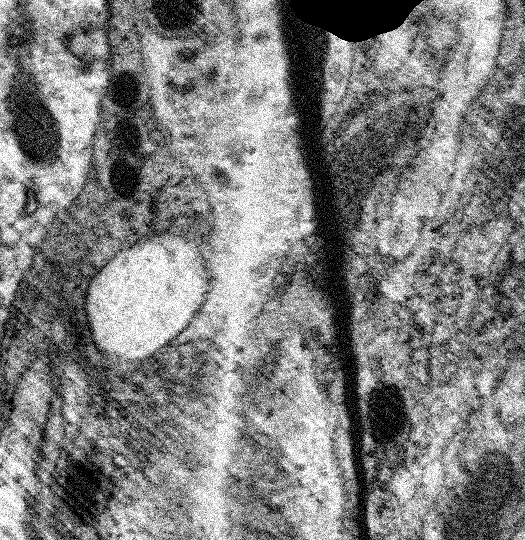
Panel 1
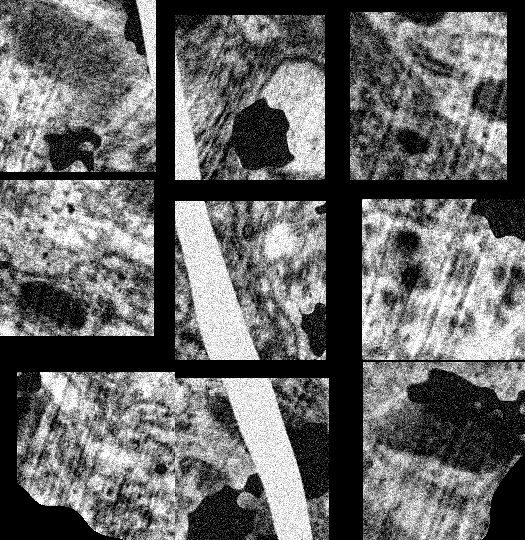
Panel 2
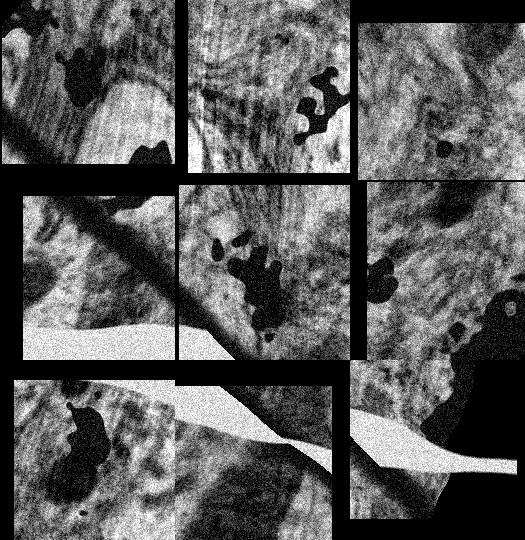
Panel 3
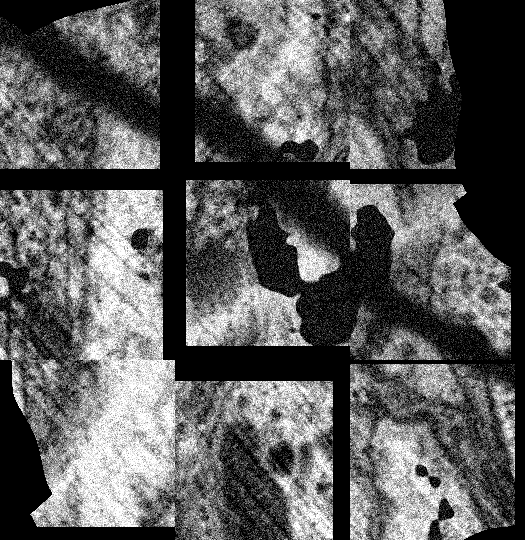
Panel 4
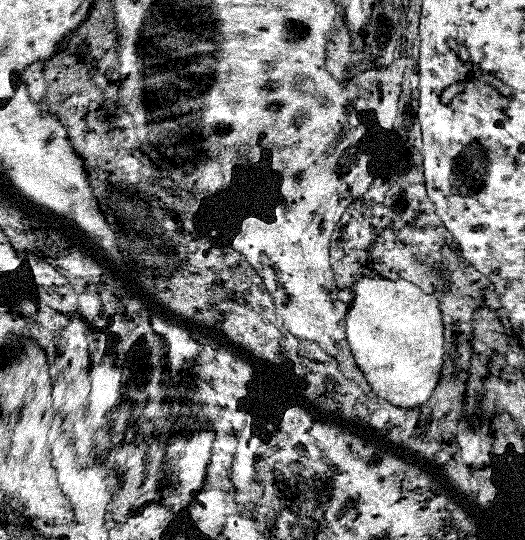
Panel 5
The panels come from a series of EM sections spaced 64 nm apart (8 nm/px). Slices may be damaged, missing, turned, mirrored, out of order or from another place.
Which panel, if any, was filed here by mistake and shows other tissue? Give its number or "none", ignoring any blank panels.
none

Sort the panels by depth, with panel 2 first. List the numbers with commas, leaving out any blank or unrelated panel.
2, 3, 1, 5, 4

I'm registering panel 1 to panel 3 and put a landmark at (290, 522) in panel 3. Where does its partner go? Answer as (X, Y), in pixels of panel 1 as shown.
(334, 68)

